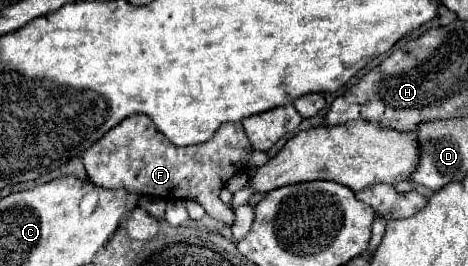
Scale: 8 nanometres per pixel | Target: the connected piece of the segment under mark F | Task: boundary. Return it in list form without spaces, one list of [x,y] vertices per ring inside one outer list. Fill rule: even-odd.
[[[138,113],[122,119],[114,129],[100,137],[98,143],[86,149],[82,161],[94,185],[106,189],[124,187],[166,201],[196,201],[206,209],[210,217],[222,219],[226,225],[232,225],[232,209],[226,207],[218,195],[224,189],[226,181],[234,173],[244,169],[246,161],[252,155],[252,149],[254,147],[248,141],[242,123],[222,125],[222,129],[218,129],[218,133],[206,143],[176,147],[166,137],[162,137],[148,115]]]

